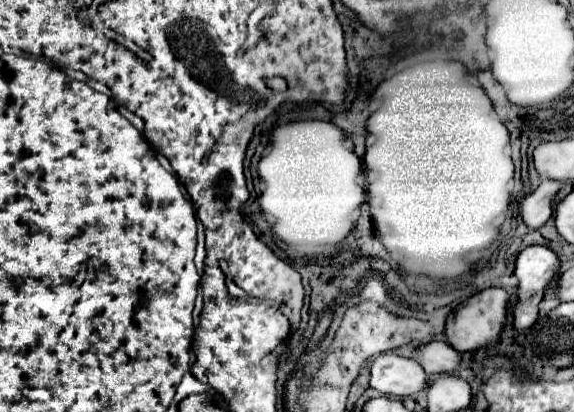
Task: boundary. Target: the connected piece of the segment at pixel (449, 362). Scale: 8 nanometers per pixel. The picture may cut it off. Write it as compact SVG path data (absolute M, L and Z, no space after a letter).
M430 342L418 348L418 356L414 360L420 362L428 374L450 374L462 364L462 354L446 342Z

